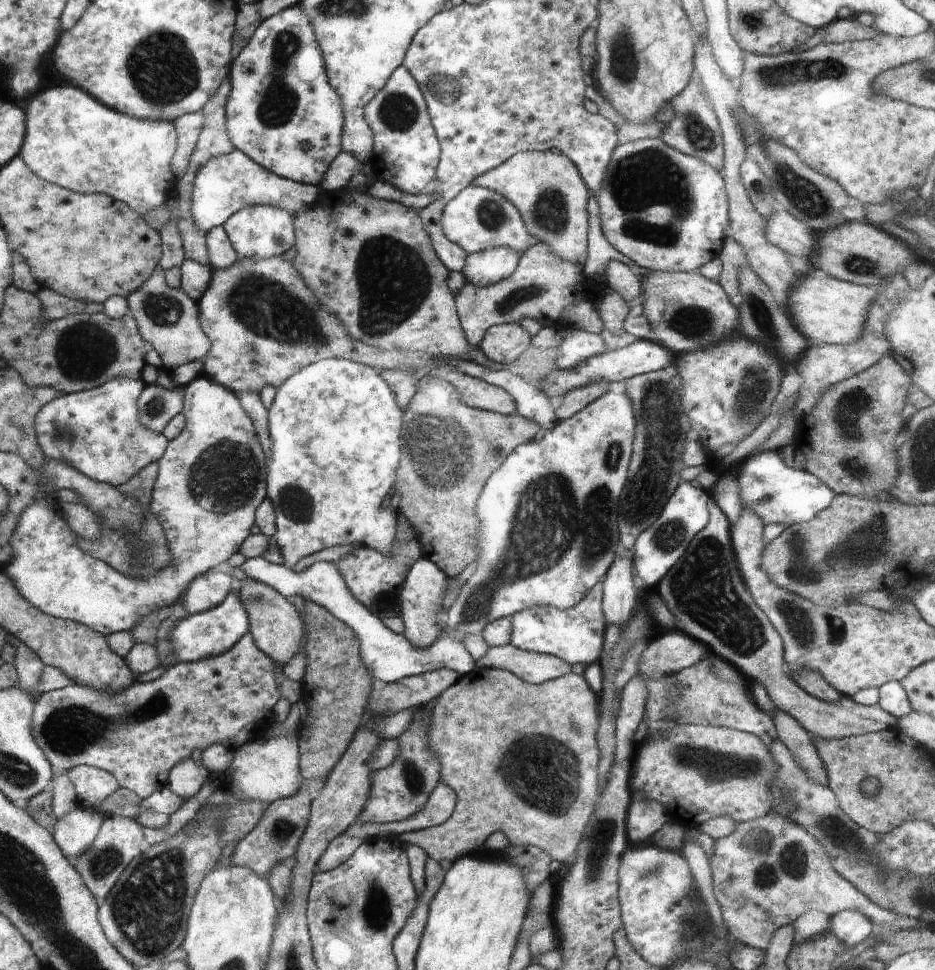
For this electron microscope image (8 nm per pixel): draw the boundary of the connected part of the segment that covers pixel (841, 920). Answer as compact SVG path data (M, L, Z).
M841 910L830 918L832 932L849 947L862 942L876 928L865 914L857 910Z

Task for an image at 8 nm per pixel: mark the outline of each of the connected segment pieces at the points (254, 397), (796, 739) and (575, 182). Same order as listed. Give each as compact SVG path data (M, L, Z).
M238 393L237 396L244 410L248 413L248 416L252 419L255 431L262 445L268 461L272 458L272 439L268 430L268 409L264 407L260 400L259 394L256 393Z
M774 707L770 716L777 728L779 739L790 749L793 757L815 779L823 785L828 784L823 760L807 730L790 714Z
M524 151L504 164L479 176L472 185L500 193L514 203L531 236L547 244L563 259L584 261L587 257L588 209L590 193L576 165L564 153Z

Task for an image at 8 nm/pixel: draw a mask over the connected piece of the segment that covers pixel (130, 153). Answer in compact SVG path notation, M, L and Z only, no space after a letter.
M54 86L36 92L28 98L24 112L26 132L19 156L36 176L45 181L80 194L104 193L129 204L144 220L148 213L166 205L166 194L176 190L174 180L178 182L178 179L171 168L171 159L178 150L173 123L130 118L126 113L120 114L116 109L102 106L84 90L72 86Z

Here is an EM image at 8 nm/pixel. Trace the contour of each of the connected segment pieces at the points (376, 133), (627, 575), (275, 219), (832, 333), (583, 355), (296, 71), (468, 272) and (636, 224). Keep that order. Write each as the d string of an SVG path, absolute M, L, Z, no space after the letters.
M404 65L396 68L384 88L381 88L376 96L364 106L363 113L373 132L373 147L368 164L376 180L386 181L409 195L419 195L429 191L431 182L436 178L441 146L432 126L424 95L412 73Z
M632 558L617 559L601 580L603 586L603 615L607 624L626 624L639 600L639 592L633 583Z
M255 205L252 208L243 208L242 211L229 216L223 227L236 248L239 258L258 257L267 259L274 255L282 255L286 250L295 246L293 217L277 207Z
M812 272L806 278L800 278L796 288L791 290L792 304L788 316L792 324L807 338L811 345L849 345L860 338L863 334L865 320L867 319L870 304L874 302L876 294L872 288L858 286L858 284L848 284L830 276L816 276Z
M566 328L562 343L557 347L557 364L560 370L571 370L579 363L607 350L603 337L584 329Z
M290 7L264 19L236 60L232 61L229 79L231 94L227 98L226 123L234 147L282 178L319 186L330 163L343 151L344 117L341 98L330 90L323 52L308 15L300 7Z
M492 247L467 255L462 269L463 278L478 288L495 285L516 270L520 257L508 247Z
M661 138L640 139L624 144L618 143L618 146L616 146L615 151L612 153L612 158L608 163L608 168L604 175L604 186L596 198L601 214L601 230L606 240L618 252L621 252L624 256L630 258L632 262L635 262L638 266L647 268L649 271L684 271L694 273L698 272L701 266L704 266L708 261L716 258L721 253L725 231L729 226L727 194L721 171L716 170L699 158L682 154L670 148Z

